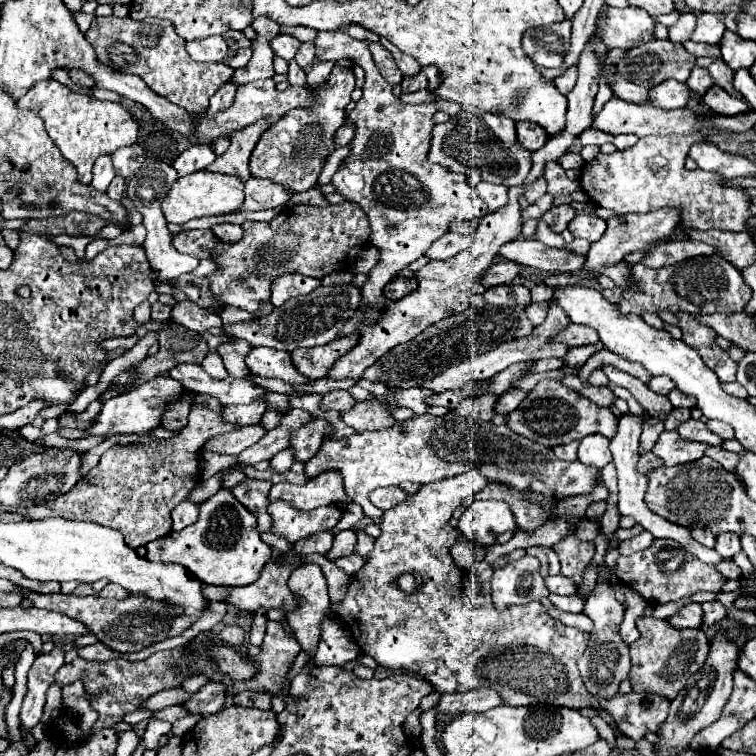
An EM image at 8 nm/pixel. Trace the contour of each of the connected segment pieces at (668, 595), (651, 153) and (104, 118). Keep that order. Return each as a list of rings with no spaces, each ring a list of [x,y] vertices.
[[[668,538],[654,540],[650,548],[618,558],[616,574],[626,586],[636,590],[650,604],[666,604],[696,592],[720,592],[722,584],[726,582],[726,578],[714,566],[700,562],[686,548]]]
[[[690,132],[686,136],[646,136],[632,148],[616,150],[606,156],[602,154],[586,162],[582,166],[580,184],[594,204],[610,208],[616,214],[650,212],[664,206],[680,206],[684,228],[718,228],[730,232],[748,230],[746,220],[750,218],[750,198],[740,188],[722,188],[726,179],[714,172],[688,172],[684,168],[690,146],[698,144],[700,140],[706,140],[704,136],[700,136],[700,132]]]
[[[54,78],[36,82],[16,104],[20,110],[34,110],[34,114],[44,120],[48,136],[56,142],[60,152],[76,166],[78,180],[82,184],[92,182],[92,164],[100,154],[130,146],[136,142],[138,136],[138,122],[122,104],[76,94]]]

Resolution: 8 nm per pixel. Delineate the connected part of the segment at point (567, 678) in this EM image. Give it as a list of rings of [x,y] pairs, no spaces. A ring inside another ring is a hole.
[[[468,470],[454,478],[446,478],[434,484],[422,486],[410,500],[400,502],[382,516],[382,536],[374,540],[374,550],[366,558],[360,572],[350,578],[346,600],[334,610],[340,620],[352,628],[352,636],[364,654],[372,656],[380,666],[398,668],[418,674],[420,678],[434,684],[440,694],[468,692],[474,688],[492,688],[500,694],[502,704],[508,706],[530,706],[530,704],[552,704],[576,710],[602,710],[610,714],[618,730],[630,736],[634,742],[642,740],[650,732],[658,732],[660,724],[666,720],[670,700],[658,694],[616,694],[610,700],[600,700],[590,696],[594,704],[586,704],[586,686],[582,686],[582,676],[578,670],[578,658],[588,646],[590,634],[576,628],[568,628],[546,614],[540,602],[516,604],[506,610],[496,610],[490,594],[464,593],[464,586],[474,586],[474,577],[462,572],[450,556],[450,546],[458,538],[458,530],[448,526],[452,512],[460,502],[480,492],[488,482],[478,474],[478,470]]]

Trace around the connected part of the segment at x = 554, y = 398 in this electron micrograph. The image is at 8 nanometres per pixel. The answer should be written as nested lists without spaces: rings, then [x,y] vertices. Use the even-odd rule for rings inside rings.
[[[558,380],[538,382],[536,388],[528,392],[528,398],[522,402],[522,406],[506,416],[506,422],[508,428],[512,428],[516,434],[522,434],[550,448],[558,444],[568,444],[572,440],[582,440],[584,436],[590,434],[602,434],[606,438],[614,438],[618,432],[618,418],[610,412],[610,408],[596,406],[594,402],[566,388]]]

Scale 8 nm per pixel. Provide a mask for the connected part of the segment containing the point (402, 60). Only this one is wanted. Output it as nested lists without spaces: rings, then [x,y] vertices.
[[[380,38],[380,44],[386,48],[386,50],[390,50],[392,52],[392,56],[394,56],[394,60],[396,60],[396,64],[398,64],[398,68],[400,68],[400,72],[404,74],[404,76],[414,76],[414,74],[418,74],[418,70],[422,68],[412,56],[406,56],[402,50],[398,50],[394,44],[390,44],[386,38]]]

